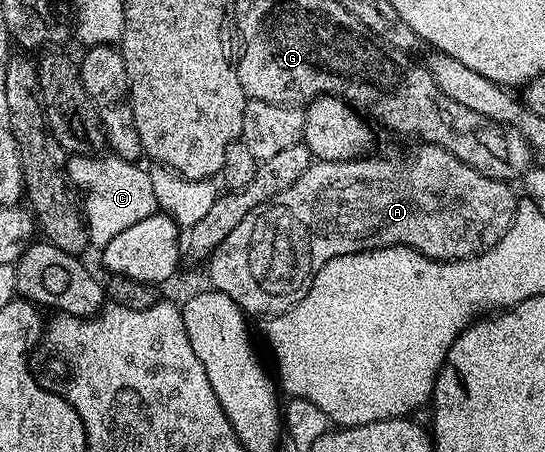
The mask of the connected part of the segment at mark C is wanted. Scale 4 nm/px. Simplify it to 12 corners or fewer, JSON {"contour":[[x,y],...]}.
{"contour":[[127,160],[68,174],[86,192],[89,241],[114,236],[157,211],[151,173]]}

